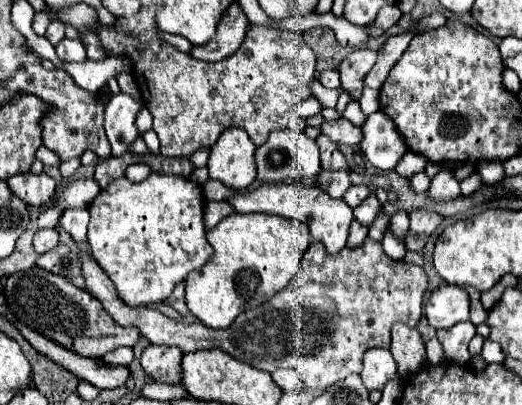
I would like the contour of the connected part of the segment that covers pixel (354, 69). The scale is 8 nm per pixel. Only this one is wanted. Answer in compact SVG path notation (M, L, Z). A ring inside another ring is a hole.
M357 49L351 55L347 55L339 65L341 75L341 87L353 97L359 99L363 91L363 79L371 71L373 63L377 59L377 53L371 49Z

